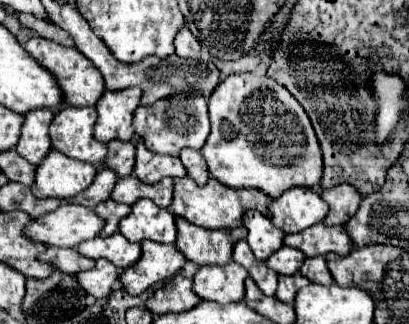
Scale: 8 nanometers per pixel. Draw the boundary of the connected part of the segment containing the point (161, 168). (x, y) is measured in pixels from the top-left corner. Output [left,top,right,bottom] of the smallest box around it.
[134,140,186,184]

